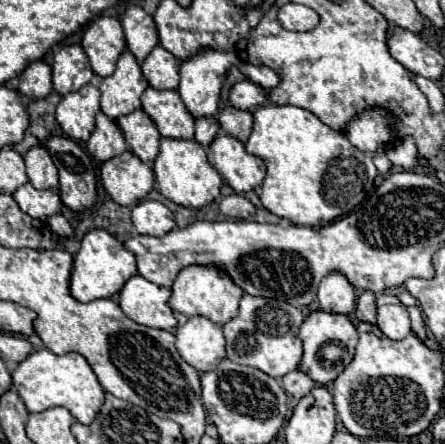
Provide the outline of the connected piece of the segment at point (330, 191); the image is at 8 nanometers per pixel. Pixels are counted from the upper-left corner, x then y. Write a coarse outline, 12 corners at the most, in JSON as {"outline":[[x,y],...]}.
{"outline":[[299,106],[253,112],[261,204],[293,224],[351,212],[373,156]]}

